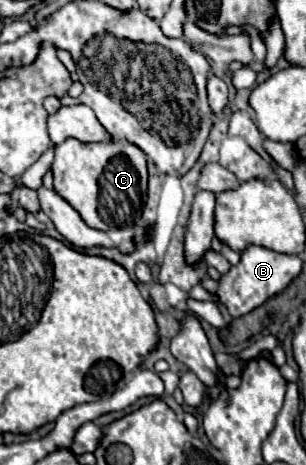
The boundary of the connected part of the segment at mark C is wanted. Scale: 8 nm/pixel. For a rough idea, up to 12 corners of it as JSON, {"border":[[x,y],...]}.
{"border":[[56,146],[54,190],[96,230],[136,224],[146,154]]}

